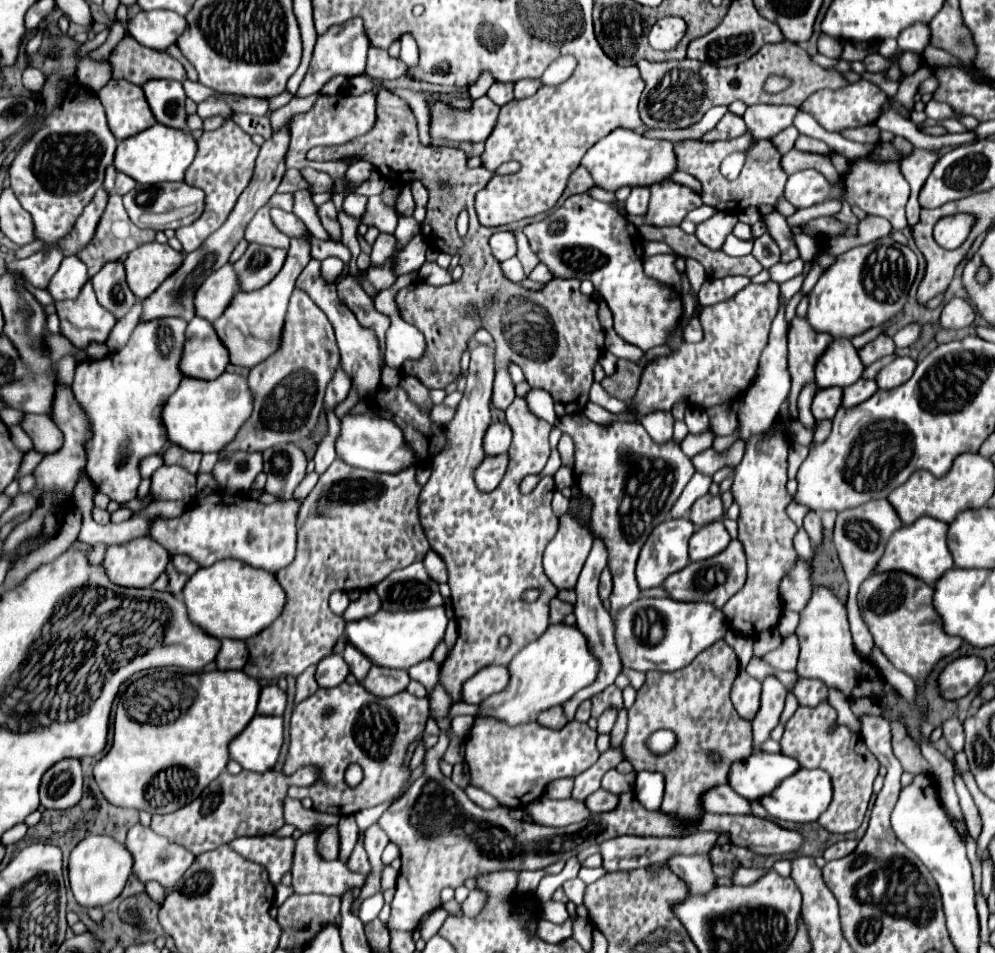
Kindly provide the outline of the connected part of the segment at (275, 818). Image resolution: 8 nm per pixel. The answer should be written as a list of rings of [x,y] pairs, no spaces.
[[[314,766],[300,768],[294,776],[284,776],[278,770],[268,770],[262,774],[242,770],[240,774],[232,776],[224,770],[188,806],[176,810],[172,814],[152,816],[152,830],[160,836],[174,840],[176,844],[184,846],[186,850],[190,850],[194,854],[216,850],[220,844],[232,842],[234,838],[240,838],[240,836],[272,834],[284,826],[282,800],[286,796],[288,786],[290,784],[312,786],[316,780],[318,780],[318,770]]]

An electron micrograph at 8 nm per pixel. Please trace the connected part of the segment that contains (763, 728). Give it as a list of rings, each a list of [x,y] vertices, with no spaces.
[[[774,676],[766,678],[762,682],[762,706],[756,718],[752,720],[754,726],[754,748],[760,748],[762,742],[770,738],[770,732],[774,726],[778,726],[780,714],[784,710],[784,700],[786,700],[786,686],[778,682]]]

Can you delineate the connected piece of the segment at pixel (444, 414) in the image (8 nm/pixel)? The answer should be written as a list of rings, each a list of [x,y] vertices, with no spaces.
[[[446,404],[434,406],[434,410],[432,410],[432,420],[434,420],[436,424],[448,424],[450,418],[452,418],[452,414],[454,414],[454,410],[456,410],[456,408],[450,408],[450,406],[446,406]]]

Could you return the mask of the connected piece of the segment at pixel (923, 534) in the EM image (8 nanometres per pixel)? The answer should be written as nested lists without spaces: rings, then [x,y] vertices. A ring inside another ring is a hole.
[[[922,516],[914,524],[898,528],[890,536],[890,540],[886,544],[886,550],[884,550],[884,556],[880,558],[880,564],[876,566],[874,572],[892,572],[892,570],[910,572],[918,580],[924,580],[926,584],[934,586],[934,582],[946,570],[950,570],[954,566],[952,564],[952,554],[946,546],[946,534],[948,534],[948,524],[944,524],[936,518],[930,518],[930,516]]]

